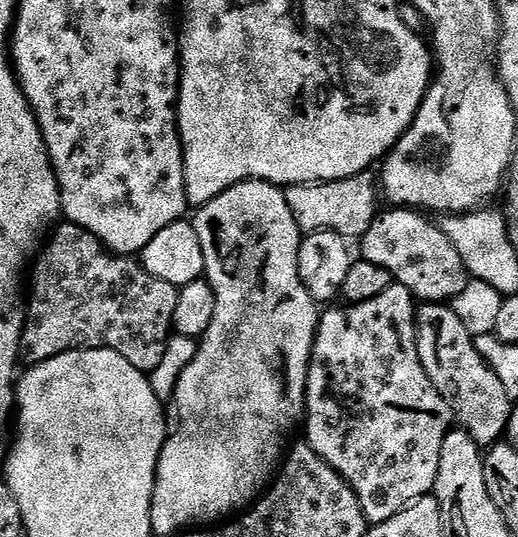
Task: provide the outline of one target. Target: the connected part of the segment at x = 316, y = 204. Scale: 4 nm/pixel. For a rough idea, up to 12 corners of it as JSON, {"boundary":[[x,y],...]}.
{"boundary":[[372,174],[290,184],[304,234],[359,238],[378,215]]}

